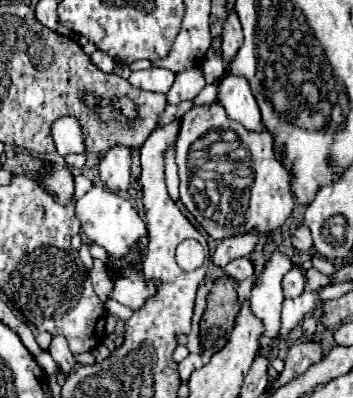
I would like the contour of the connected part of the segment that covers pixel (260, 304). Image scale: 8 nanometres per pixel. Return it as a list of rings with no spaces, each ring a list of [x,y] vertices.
[[[273,252],[259,276],[257,286],[251,290],[251,308],[255,316],[265,322],[261,346],[271,344],[271,336],[279,332],[279,308],[283,302],[281,278],[291,270],[291,260],[281,252]]]

